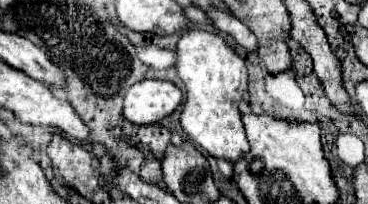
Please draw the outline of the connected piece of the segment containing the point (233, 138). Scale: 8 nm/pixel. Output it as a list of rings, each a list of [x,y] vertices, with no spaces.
[[[189,28],[179,40],[175,68],[187,90],[187,102],[181,112],[185,134],[213,158],[223,158],[227,162],[241,160],[249,150],[239,114],[239,102],[247,92],[249,82],[245,60],[239,58],[217,34]]]

